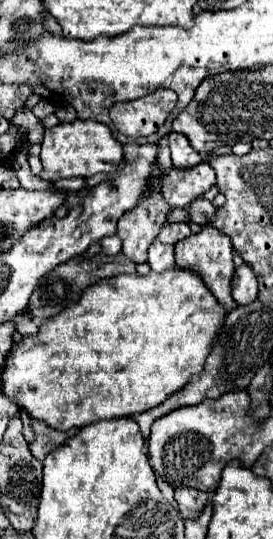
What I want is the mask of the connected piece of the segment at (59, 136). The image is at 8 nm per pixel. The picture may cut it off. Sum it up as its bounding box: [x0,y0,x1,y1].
[40,120,124,180]

